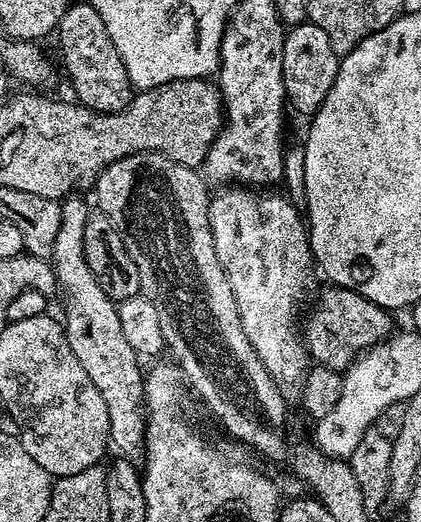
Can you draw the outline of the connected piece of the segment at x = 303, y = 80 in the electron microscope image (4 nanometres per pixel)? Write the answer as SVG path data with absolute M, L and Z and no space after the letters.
M305 21L300 26L292 26L283 35L283 83L290 109L299 114L314 116L321 108L333 80L337 80L340 54L333 52L329 35L317 24Z

